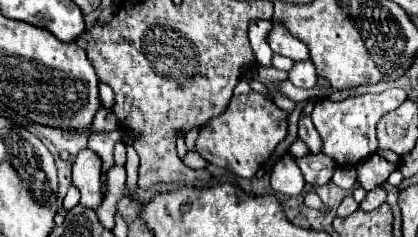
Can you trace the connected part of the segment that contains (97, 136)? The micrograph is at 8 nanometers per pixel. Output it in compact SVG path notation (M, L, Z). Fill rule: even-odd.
M92 131L90 133L90 139L88 139L88 149L92 149L94 153L98 153L102 157L102 183L104 183L104 173L114 165L112 161L112 151L114 151L114 145L118 141L122 141L122 131Z

